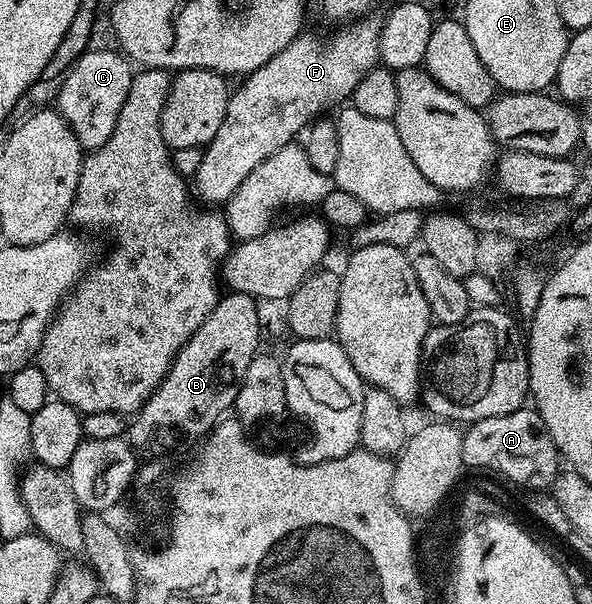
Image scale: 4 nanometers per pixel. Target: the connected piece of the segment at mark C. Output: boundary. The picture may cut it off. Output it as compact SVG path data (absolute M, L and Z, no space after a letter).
M88 49L70 71L62 76L59 84L57 110L73 129L77 141L84 152L96 151L117 125L117 116L121 114L121 105L125 105L125 97L129 97L129 85L133 74L132 60L118 50L95 51Z

